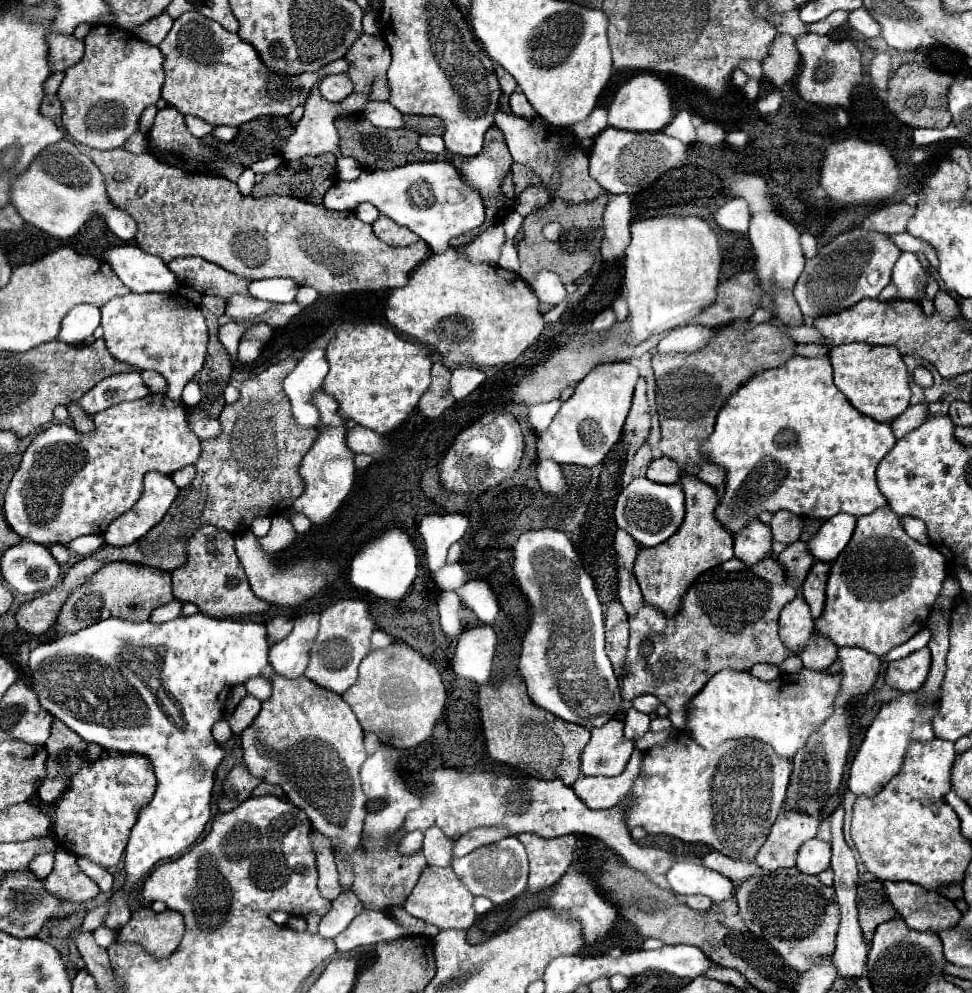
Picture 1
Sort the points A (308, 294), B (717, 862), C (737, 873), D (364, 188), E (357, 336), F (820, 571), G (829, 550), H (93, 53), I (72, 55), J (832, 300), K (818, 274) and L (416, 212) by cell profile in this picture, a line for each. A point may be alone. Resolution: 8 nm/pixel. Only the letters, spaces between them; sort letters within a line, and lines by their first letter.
A
B C
D L
E
F
G
H
I
J K

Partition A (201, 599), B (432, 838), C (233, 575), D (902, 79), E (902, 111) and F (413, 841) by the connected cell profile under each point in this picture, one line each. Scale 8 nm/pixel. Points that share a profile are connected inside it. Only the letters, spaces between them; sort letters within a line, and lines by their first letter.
A C
B
D E
F

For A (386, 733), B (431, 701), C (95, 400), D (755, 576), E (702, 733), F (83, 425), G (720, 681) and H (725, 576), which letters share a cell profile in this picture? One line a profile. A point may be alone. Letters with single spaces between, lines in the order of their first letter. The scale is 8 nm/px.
A B
C
D H
E G
F

